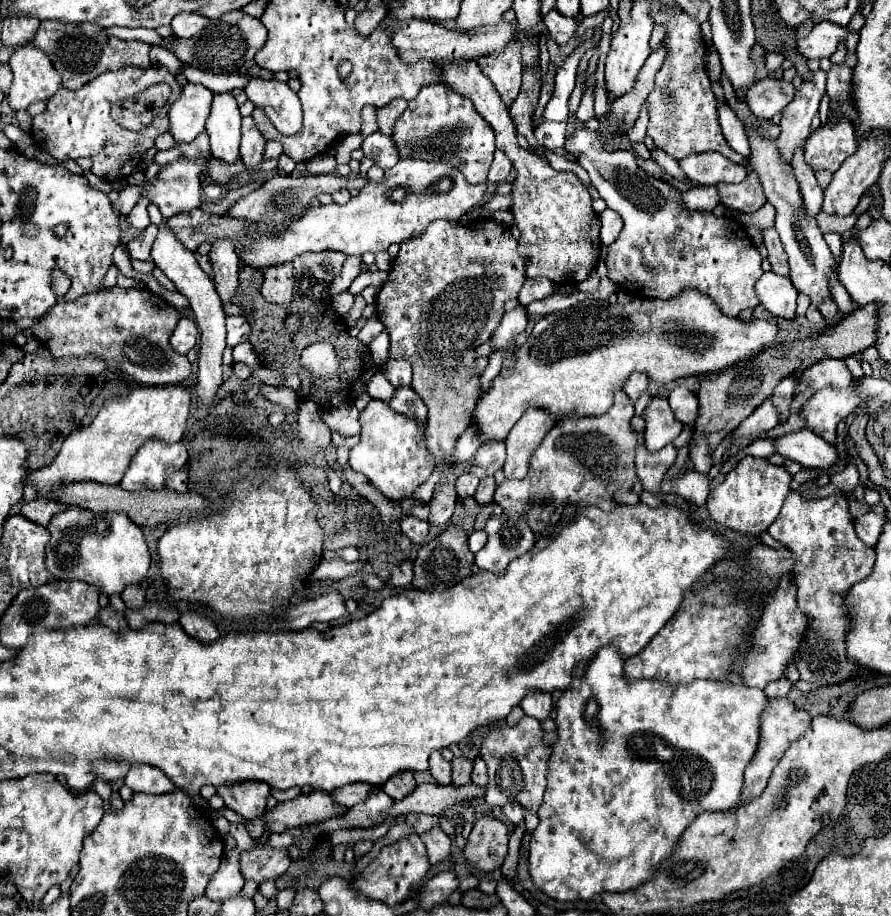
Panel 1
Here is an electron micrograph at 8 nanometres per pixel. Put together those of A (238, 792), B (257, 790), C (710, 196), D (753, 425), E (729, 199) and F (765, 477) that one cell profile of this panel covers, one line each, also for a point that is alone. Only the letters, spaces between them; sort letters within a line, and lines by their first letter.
A B
C
D
E
F

